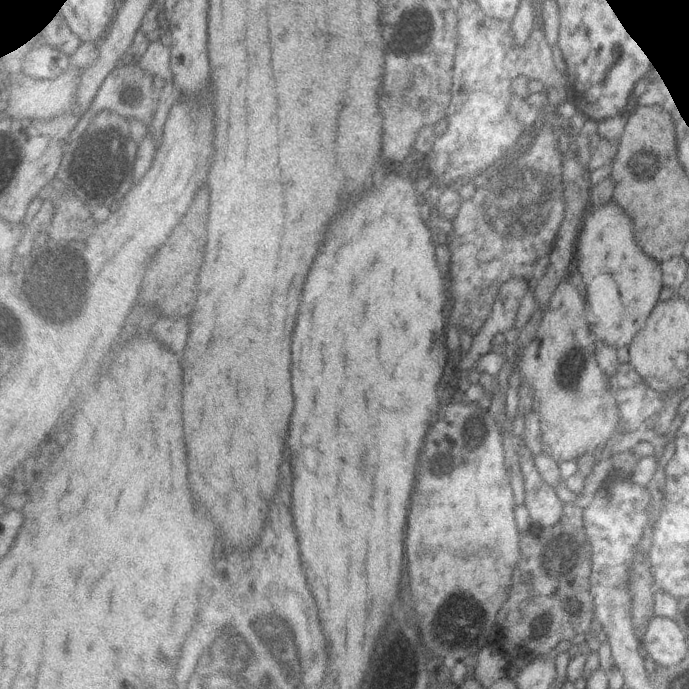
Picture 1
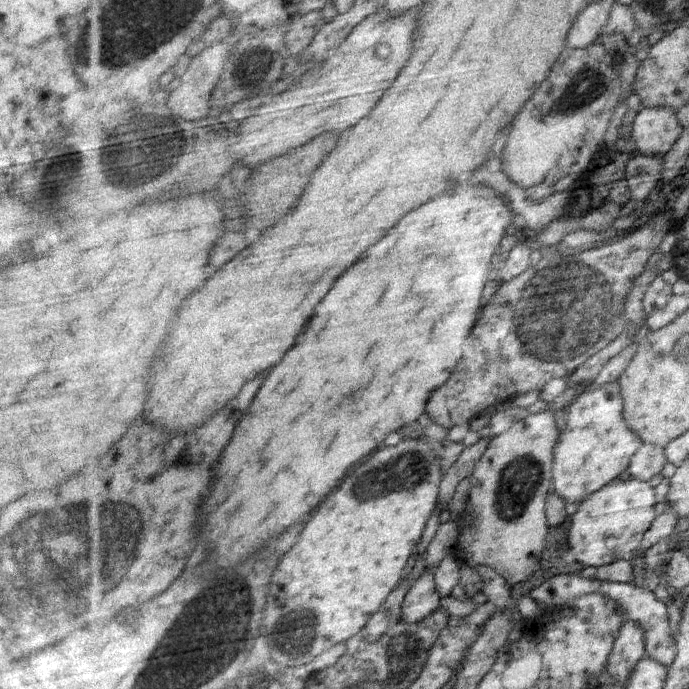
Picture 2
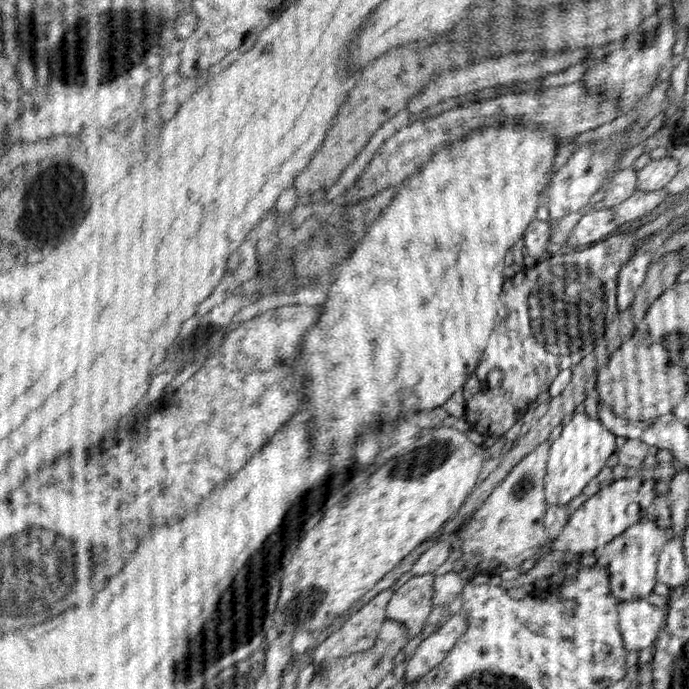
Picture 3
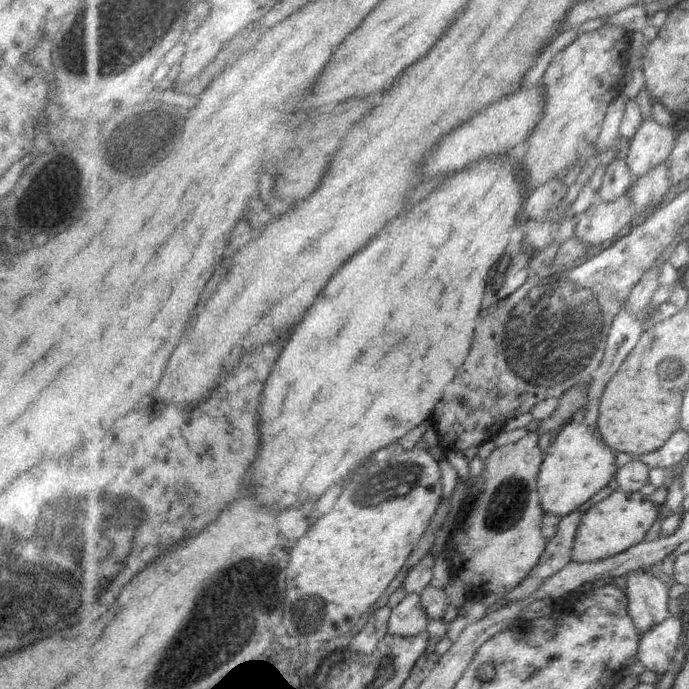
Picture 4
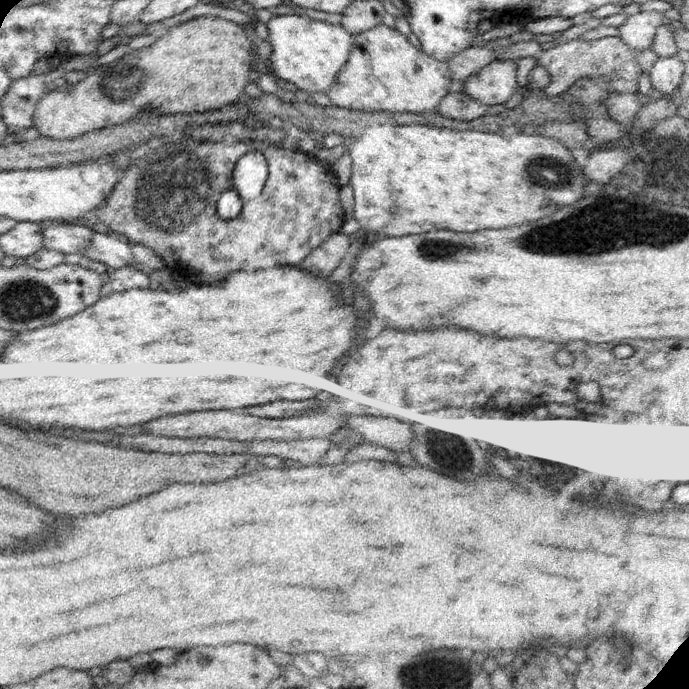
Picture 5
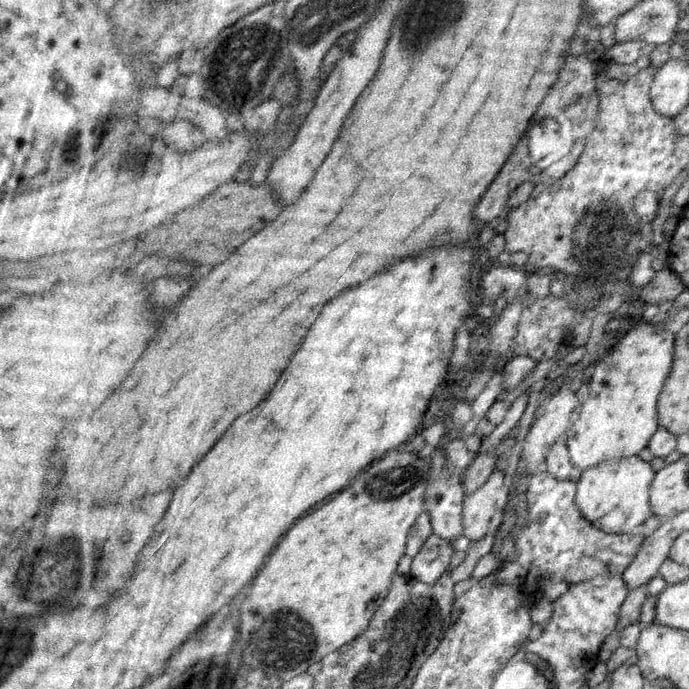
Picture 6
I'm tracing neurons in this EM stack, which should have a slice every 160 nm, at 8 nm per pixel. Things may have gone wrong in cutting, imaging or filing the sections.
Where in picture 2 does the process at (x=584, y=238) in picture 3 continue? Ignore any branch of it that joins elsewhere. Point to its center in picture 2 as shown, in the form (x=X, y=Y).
(x=644, y=174)

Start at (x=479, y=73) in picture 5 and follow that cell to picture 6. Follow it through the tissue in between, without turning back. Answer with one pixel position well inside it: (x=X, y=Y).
(x=433, y=560)

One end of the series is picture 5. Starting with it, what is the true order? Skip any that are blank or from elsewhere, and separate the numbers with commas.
5, 3, 4, 2, 1, 6

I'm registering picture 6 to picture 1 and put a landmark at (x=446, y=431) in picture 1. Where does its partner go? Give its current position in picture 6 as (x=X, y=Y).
(x=397, y=454)

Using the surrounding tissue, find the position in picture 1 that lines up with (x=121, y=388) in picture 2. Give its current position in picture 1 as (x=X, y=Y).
(x=190, y=487)

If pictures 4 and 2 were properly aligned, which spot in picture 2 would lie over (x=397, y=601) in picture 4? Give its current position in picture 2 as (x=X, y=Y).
(x=406, y=597)

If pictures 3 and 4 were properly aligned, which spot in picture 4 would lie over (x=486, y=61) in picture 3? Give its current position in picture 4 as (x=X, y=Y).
(x=499, y=54)

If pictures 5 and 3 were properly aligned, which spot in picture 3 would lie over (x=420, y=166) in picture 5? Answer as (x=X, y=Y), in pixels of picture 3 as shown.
(x=427, y=506)

